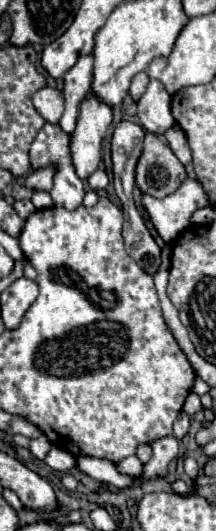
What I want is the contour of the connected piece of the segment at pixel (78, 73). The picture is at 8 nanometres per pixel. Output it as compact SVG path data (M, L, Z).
M80 56L80 60L64 74L64 100L66 100L66 110L60 120L60 126L64 132L72 132L76 128L76 118L80 110L80 100L90 92L92 84L92 56Z

